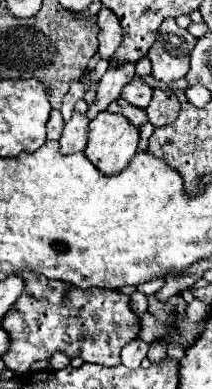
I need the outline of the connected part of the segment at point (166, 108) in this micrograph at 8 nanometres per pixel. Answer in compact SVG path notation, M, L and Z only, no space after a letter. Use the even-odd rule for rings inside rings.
M154 89L152 101L146 107L148 113L148 121L154 127L162 127L162 125L170 125L172 121L176 121L180 111L180 103L176 99L176 95L170 89Z

